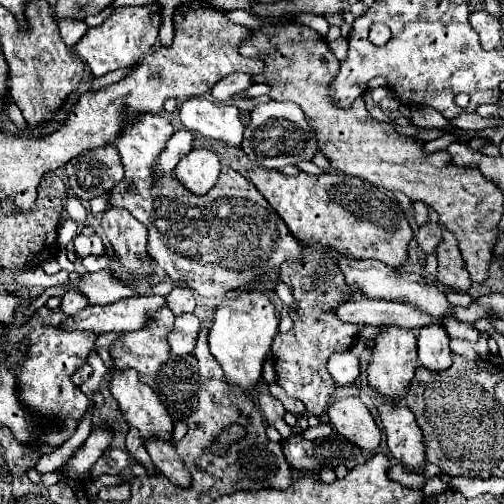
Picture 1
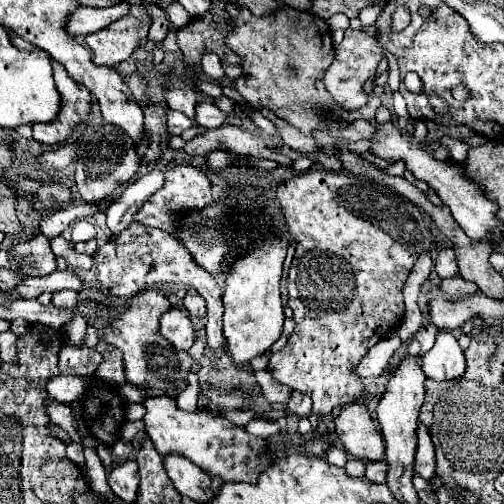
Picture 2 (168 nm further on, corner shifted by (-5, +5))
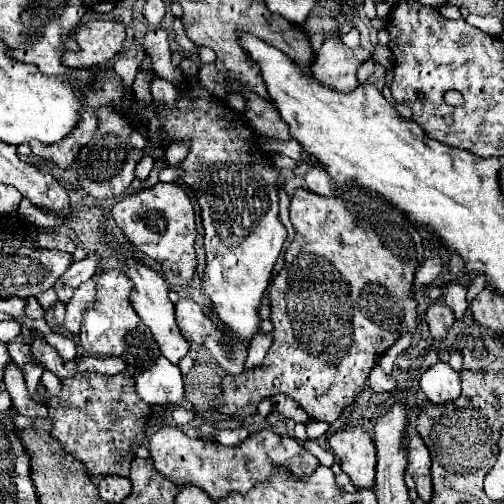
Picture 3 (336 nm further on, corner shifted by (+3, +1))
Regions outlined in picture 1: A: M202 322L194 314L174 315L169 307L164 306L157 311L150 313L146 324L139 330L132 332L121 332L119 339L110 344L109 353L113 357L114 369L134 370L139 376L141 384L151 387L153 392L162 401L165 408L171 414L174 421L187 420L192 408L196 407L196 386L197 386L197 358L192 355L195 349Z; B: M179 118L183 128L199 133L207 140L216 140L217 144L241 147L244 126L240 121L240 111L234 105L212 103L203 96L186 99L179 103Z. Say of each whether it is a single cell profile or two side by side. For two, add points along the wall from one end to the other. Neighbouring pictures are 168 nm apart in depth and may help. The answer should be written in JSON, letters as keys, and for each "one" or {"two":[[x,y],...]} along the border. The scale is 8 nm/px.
{"A":{"two":[[176,316],[171,324],[171,329],[167,333],[168,345],[177,354],[191,354]]},"B":"one"}

